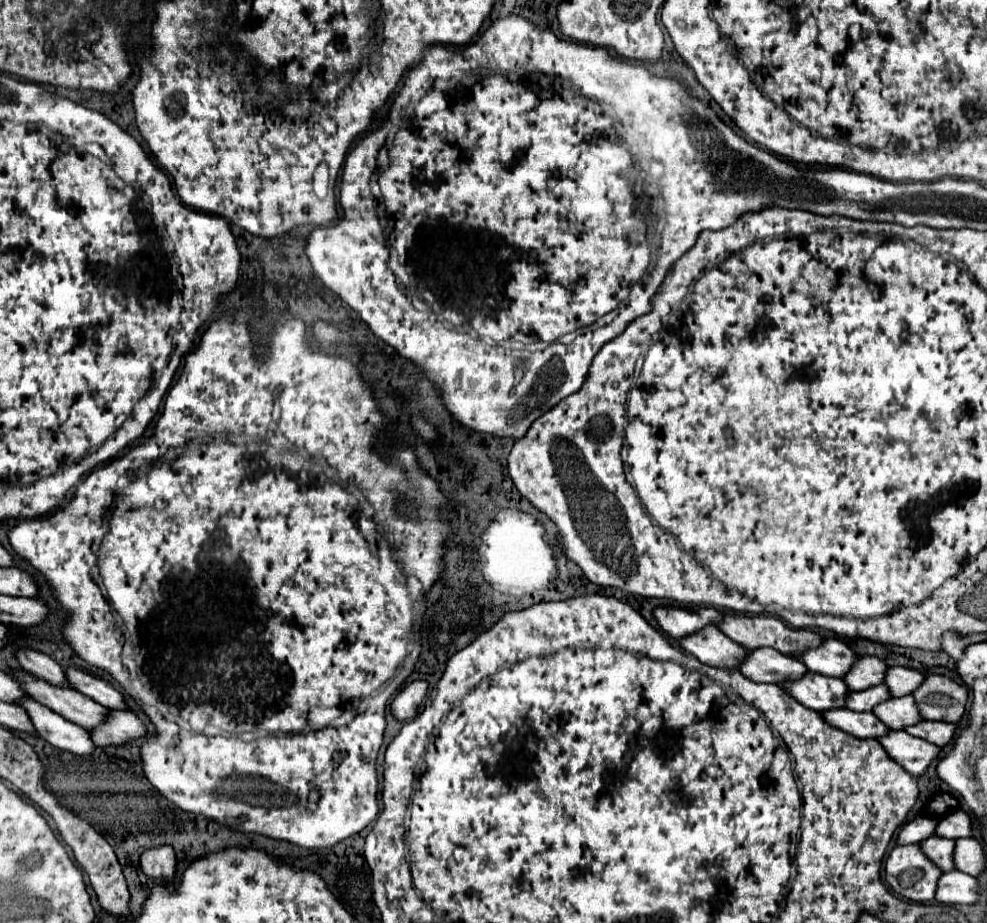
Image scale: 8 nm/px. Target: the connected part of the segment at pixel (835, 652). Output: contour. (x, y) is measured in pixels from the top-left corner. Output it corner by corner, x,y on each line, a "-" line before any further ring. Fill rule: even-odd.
824,638
818,648
808,648
806,652
792,656
802,662
810,672
818,672
822,676
842,678
856,660
854,650
838,638

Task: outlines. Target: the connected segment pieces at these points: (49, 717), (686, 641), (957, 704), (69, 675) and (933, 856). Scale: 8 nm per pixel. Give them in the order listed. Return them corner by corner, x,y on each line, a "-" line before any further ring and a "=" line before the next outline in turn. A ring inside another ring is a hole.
22,698
22,700
16,700
14,704
26,710
26,714
30,716
30,722
34,724
36,734
46,742
50,742
52,746
58,746
60,750
68,750
72,754
94,752
96,746
92,744
88,730
84,730
82,726
64,720
60,714
38,704
32,698
=
716,626
702,628
680,640
680,648
696,656
702,664
716,668
736,668
746,656
746,648
730,640
726,634
718,632
=
930,674
916,688
916,692
912,692
912,696
924,720
942,720
956,724
964,714
968,690
948,676
=
64,668
64,672
66,672
66,680
70,680
70,686
74,690
86,694
94,702
98,702
106,708
126,708
122,694
118,690
114,690
110,684
106,684
104,680
98,680
78,668
=
930,836
920,842
920,848
922,848
922,852
926,852
928,860
934,860
934,864
938,864
938,868
942,868
942,872
954,870
954,862
952,862
954,840

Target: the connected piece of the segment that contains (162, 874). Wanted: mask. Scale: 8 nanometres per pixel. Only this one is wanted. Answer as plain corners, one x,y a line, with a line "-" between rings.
158,846
146,850
140,856
140,866
148,878
172,882
176,876
176,856
172,846

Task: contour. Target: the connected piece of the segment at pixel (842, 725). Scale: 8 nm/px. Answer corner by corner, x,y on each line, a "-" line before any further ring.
832,708
830,712
820,712
820,716
830,726
844,730
856,738
878,738
888,732
888,728
872,712
852,712
848,708

